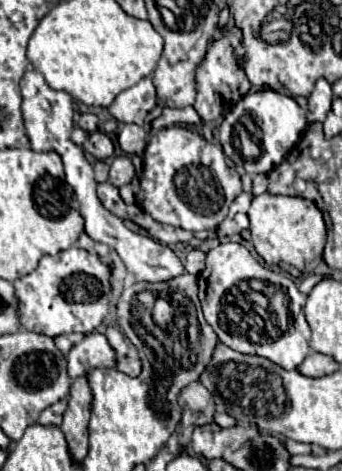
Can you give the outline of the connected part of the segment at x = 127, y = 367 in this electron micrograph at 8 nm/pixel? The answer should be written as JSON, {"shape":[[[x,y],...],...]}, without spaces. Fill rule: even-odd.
{"shape":[[[124,356],[124,358],[120,358],[120,360],[118,360],[116,368],[118,368],[120,372],[124,372],[124,374],[130,374],[130,376],[138,376],[142,366],[140,366],[140,360],[132,360],[132,358]]]}

